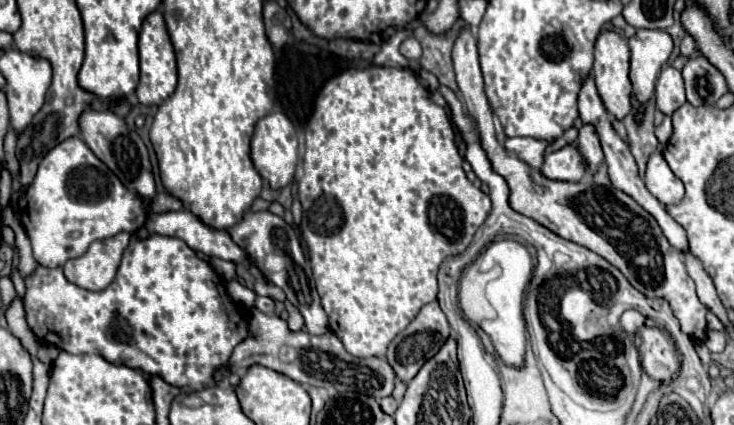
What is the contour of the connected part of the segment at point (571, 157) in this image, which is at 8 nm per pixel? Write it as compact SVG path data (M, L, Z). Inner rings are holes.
M567 143L559 151L549 153L541 173L555 181L581 181L585 171L583 159L579 159L579 151L575 151L575 143Z

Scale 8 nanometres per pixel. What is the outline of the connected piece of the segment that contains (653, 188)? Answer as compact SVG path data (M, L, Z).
M653 153L645 171L645 185L653 197L657 197L663 205L675 205L683 199L685 189L681 179L673 175L667 161L661 153Z

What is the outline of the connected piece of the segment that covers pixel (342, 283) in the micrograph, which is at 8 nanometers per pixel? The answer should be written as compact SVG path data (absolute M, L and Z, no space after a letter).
M371 65L367 69L345 69L337 77L329 79L325 87L319 91L315 99L313 115L305 127L305 153L303 153L303 175L297 179L299 183L299 201L303 205L303 221L301 233L307 245L313 277L317 283L317 291L321 295L321 305L329 317L331 331L343 341L347 351L355 357L385 357L387 345L393 341L397 333L401 333L411 319L419 313L419 309L431 303L437 297L437 269L441 261L449 255L463 253L475 231L483 225L483 221L491 213L491 201L477 189L463 171L463 157L455 145L455 131L447 111L435 105L429 97L429 91L419 83L417 75L411 69L401 67L377 67Z

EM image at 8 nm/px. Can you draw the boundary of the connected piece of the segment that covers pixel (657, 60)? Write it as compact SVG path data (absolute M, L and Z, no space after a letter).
M637 29L633 37L627 37L627 45L631 51L629 77L633 91L645 103L655 91L657 75L673 51L673 41L665 31Z

